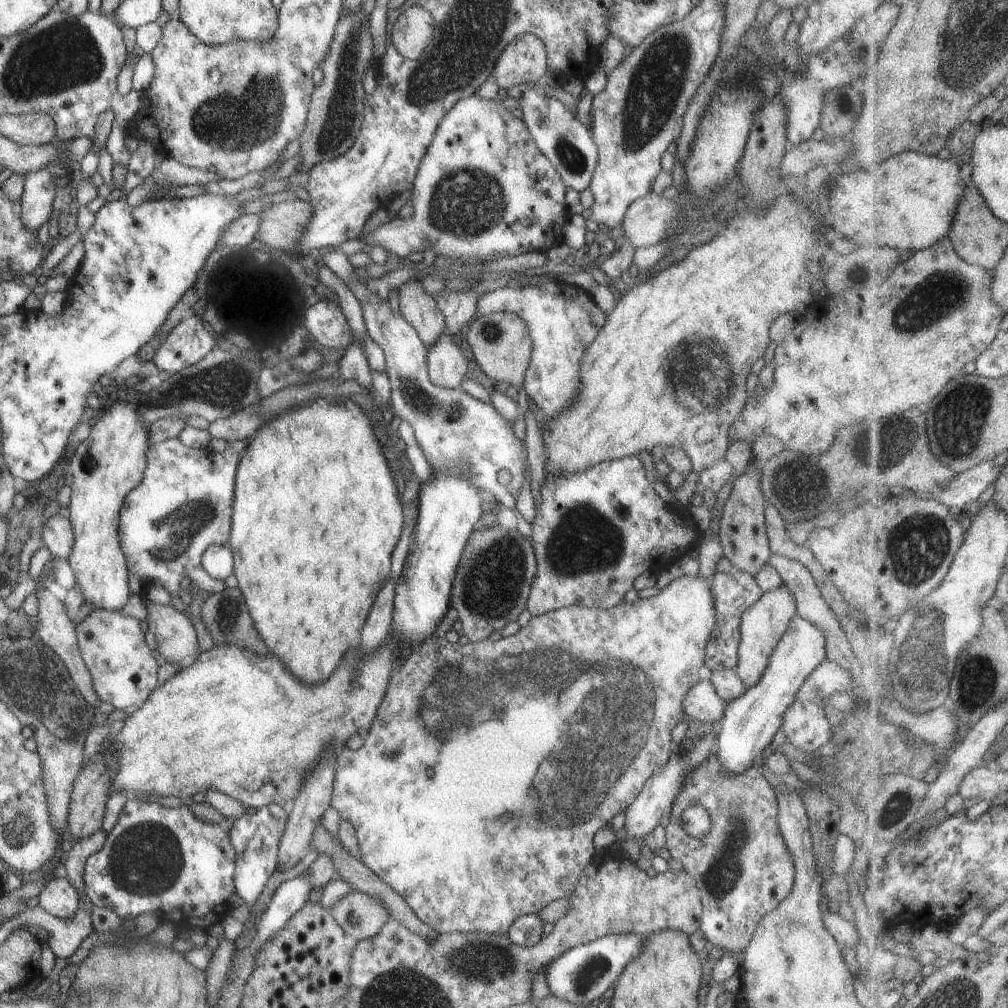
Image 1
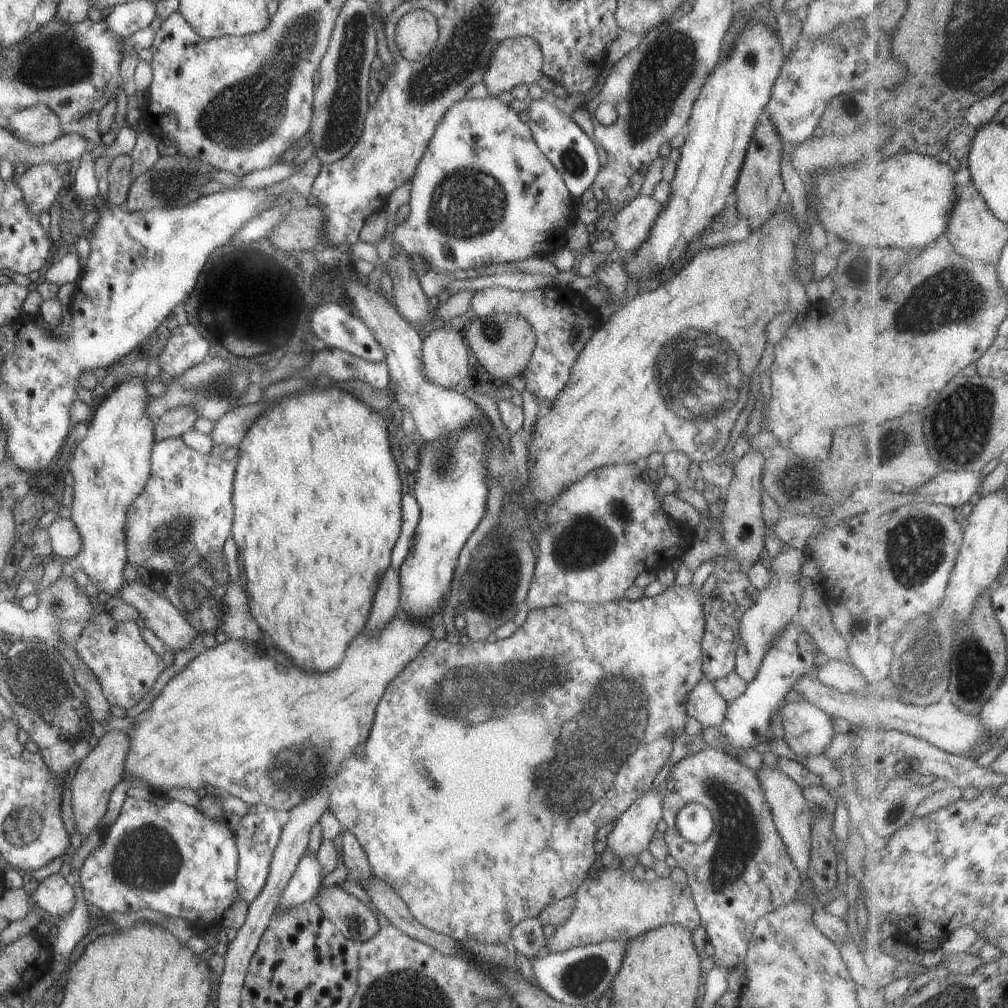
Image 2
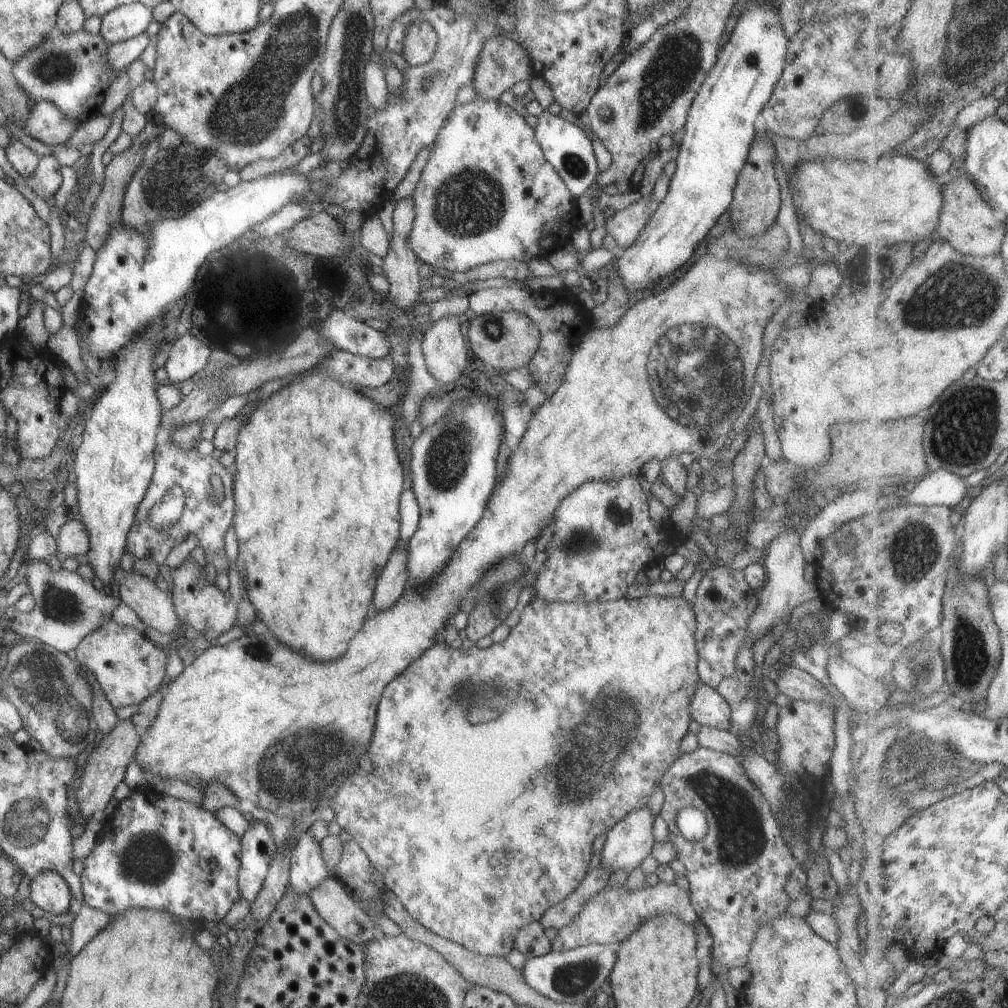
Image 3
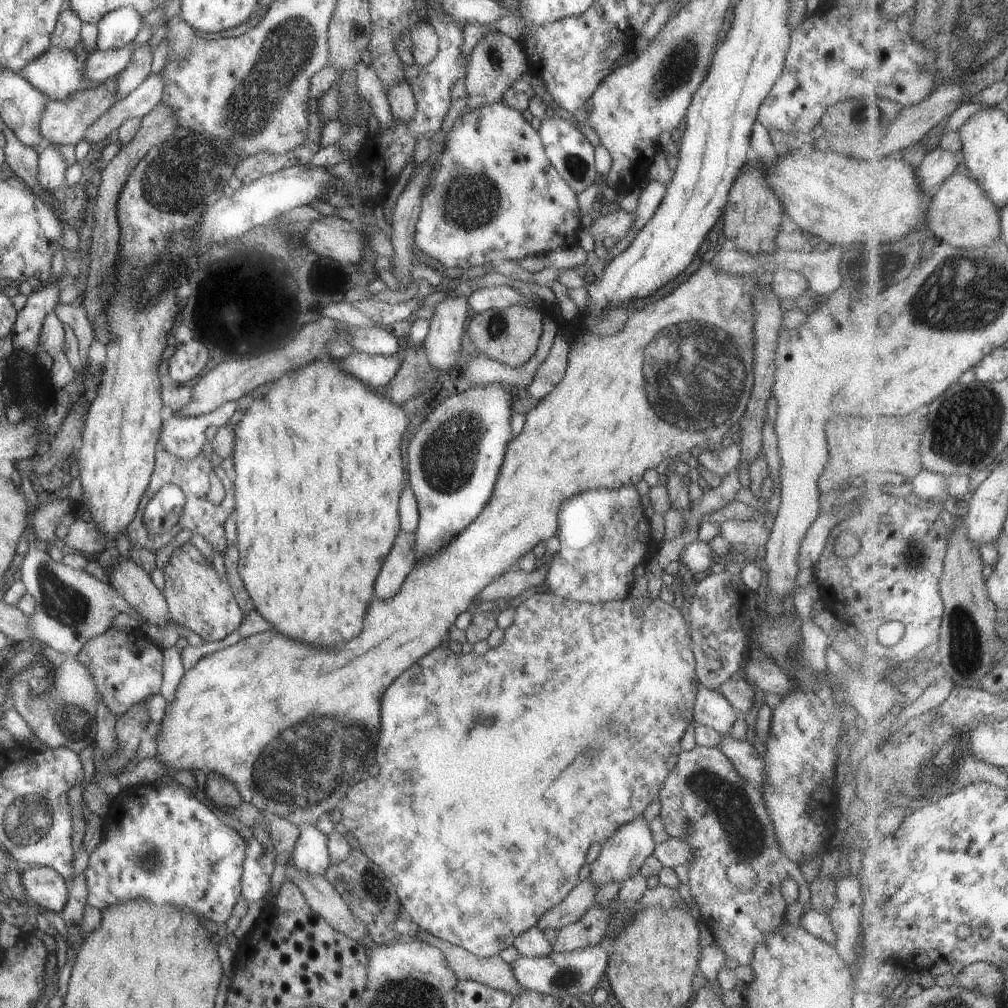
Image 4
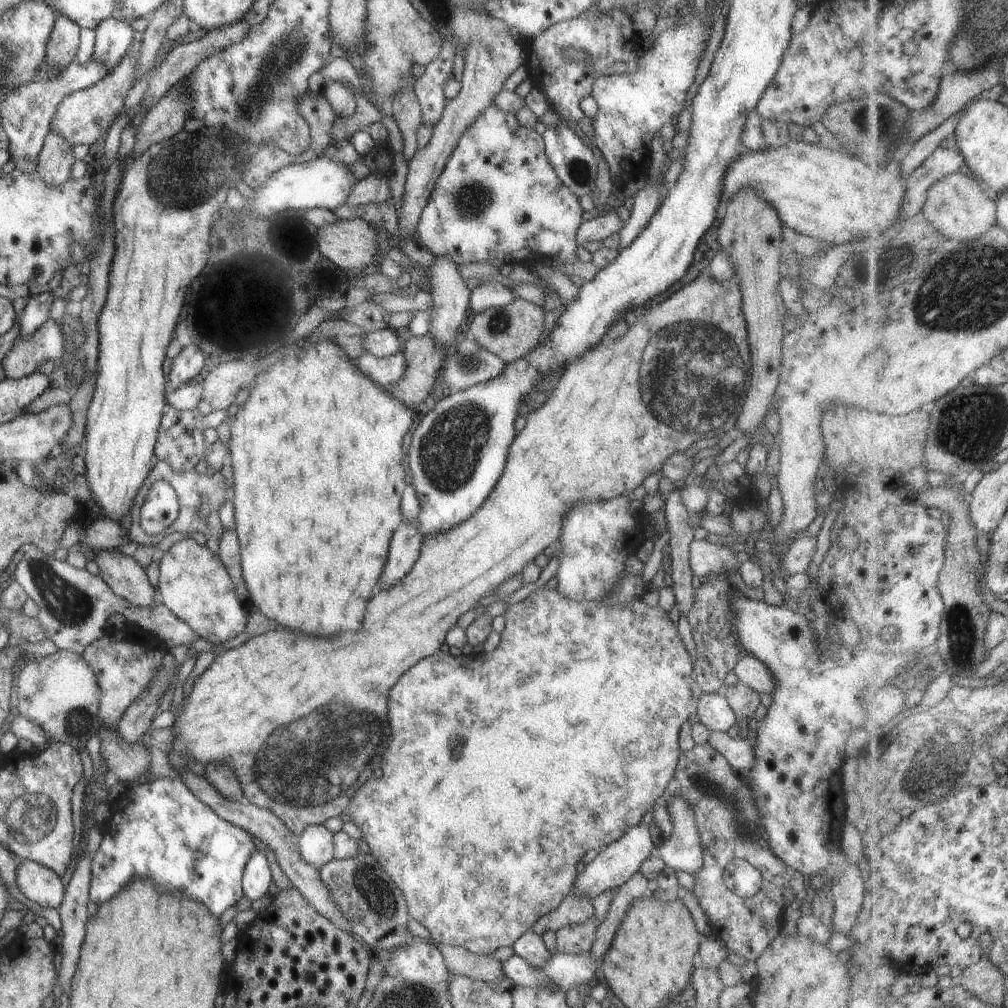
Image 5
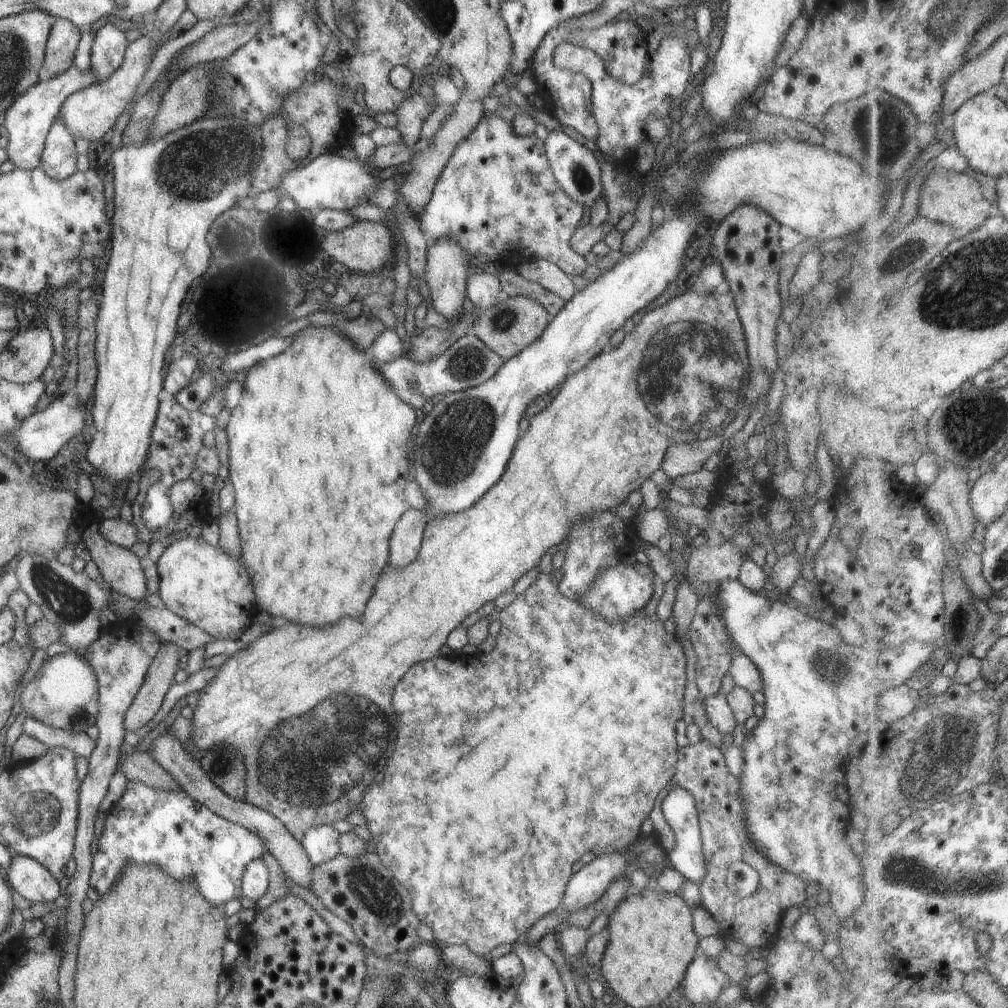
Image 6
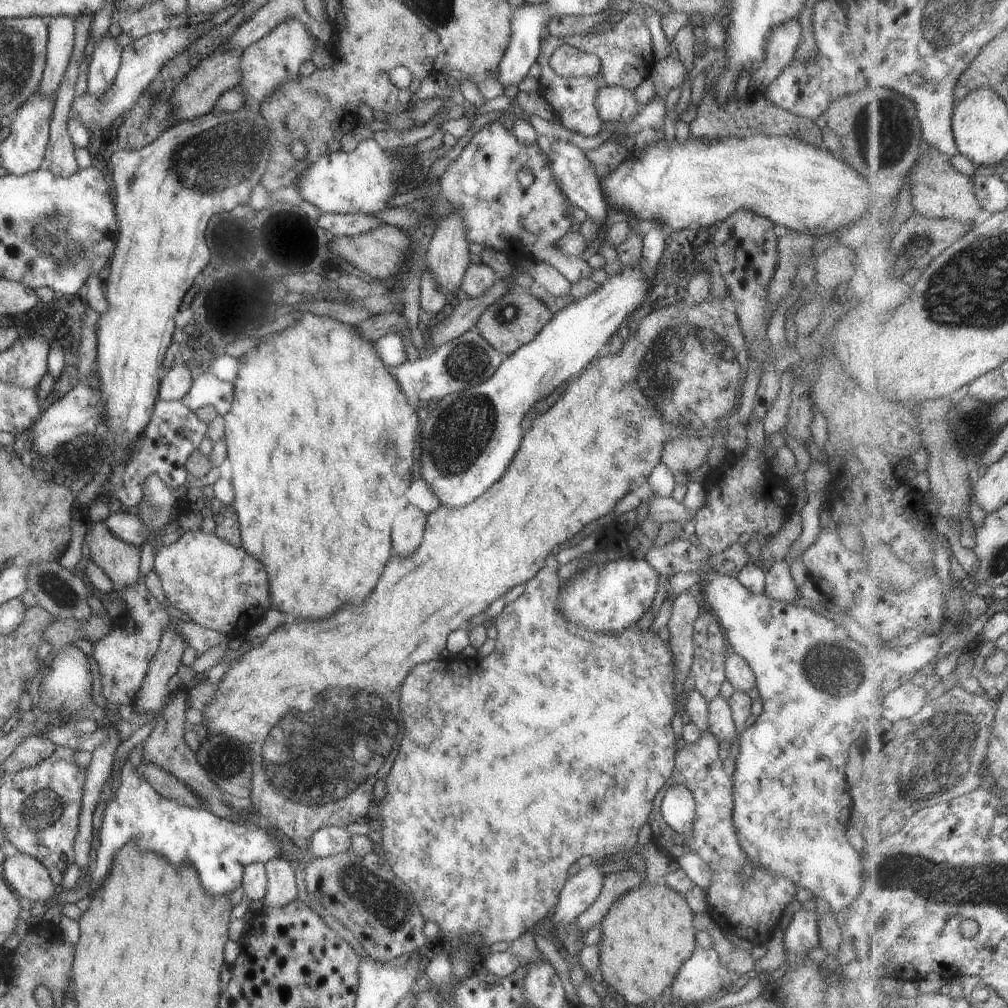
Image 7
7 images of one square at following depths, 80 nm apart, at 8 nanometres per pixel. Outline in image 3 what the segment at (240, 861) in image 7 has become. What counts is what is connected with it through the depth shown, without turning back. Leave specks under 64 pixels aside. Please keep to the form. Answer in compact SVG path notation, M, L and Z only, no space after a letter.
M151 785L135 788L134 791L131 791L130 796L127 796L127 798L117 803L111 818L104 822L101 839L93 846L93 849L85 856L85 859L83 859L83 871L80 876L83 903L90 908L98 909L111 916L123 914L125 910L131 910L131 908L141 908L141 910L167 912L169 917L175 919L184 918L192 923L197 920L219 923L227 912L229 912L234 901L240 898L237 888L237 870L239 869L240 849L239 838L237 838L231 830L225 828L225 826L215 818L214 814L207 812L207 810L203 810L200 804L162 795L159 792L153 791Z

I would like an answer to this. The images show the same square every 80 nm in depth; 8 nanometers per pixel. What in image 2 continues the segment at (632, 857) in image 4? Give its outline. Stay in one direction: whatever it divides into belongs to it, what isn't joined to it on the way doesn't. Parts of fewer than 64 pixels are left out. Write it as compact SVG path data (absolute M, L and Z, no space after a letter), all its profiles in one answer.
M651 788L615 820L606 844L620 862L628 857L637 858L649 846L655 826L662 819L662 802L663 796Z

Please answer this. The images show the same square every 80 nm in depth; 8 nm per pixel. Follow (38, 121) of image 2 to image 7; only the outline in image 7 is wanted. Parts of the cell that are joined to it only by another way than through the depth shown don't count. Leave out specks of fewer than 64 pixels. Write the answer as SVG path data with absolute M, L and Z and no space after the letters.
M189 23L182 27L153 31L132 39L121 51L118 69L109 88L104 91L99 99L85 92L80 96L74 96L71 101L70 114L73 112L74 116L81 119L90 136L98 135L101 133L101 129L119 122L136 103L143 89L157 76L160 68L168 60L192 45L201 36L201 29L202 23Z

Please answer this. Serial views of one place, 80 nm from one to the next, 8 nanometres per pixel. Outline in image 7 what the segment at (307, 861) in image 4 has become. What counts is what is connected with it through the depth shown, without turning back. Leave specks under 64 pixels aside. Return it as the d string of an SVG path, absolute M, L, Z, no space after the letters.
M321 827L309 837L307 850L311 850L314 858L328 857L336 855L337 853L349 853L350 836L351 834L345 829L345 827Z

